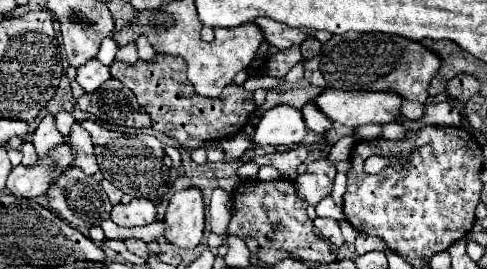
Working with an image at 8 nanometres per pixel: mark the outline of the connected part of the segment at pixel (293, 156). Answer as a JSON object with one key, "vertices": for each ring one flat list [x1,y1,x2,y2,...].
{"vertices":[[296,146,296,148,290,148,284,154,276,152,276,154,268,154,268,156,254,156,250,160,256,162,258,166,270,164,270,166,274,166,282,174,282,178,294,180,298,176,296,168,306,160,306,156,308,156,308,150,304,146]]}

